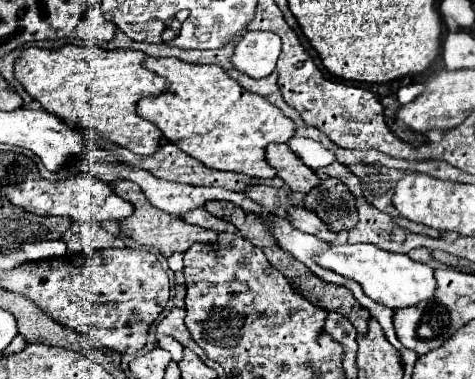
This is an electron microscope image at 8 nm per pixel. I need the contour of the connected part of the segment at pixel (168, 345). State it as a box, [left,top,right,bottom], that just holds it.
[158,335,182,361]

